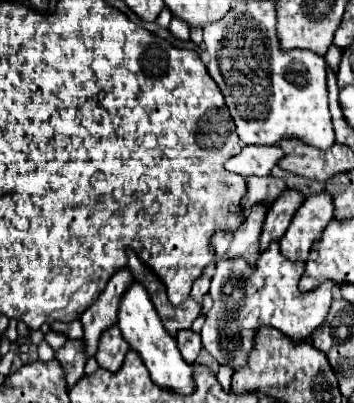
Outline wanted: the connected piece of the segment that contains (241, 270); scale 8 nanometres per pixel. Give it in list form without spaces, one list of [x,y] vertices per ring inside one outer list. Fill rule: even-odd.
[[[272,240],[270,246],[260,254],[256,266],[250,266],[244,258],[226,258],[226,262],[216,262],[210,286],[214,304],[206,314],[206,322],[200,332],[204,348],[220,364],[238,368],[244,366],[246,356],[252,350],[252,336],[260,326],[274,326],[294,342],[308,338],[328,314],[334,282],[324,282],[318,286],[318,290],[302,292],[298,288],[302,272],[304,264],[288,260],[280,252],[280,244],[276,240]]]

